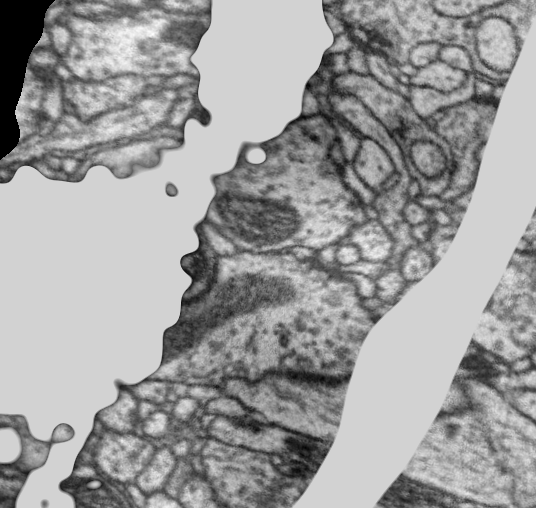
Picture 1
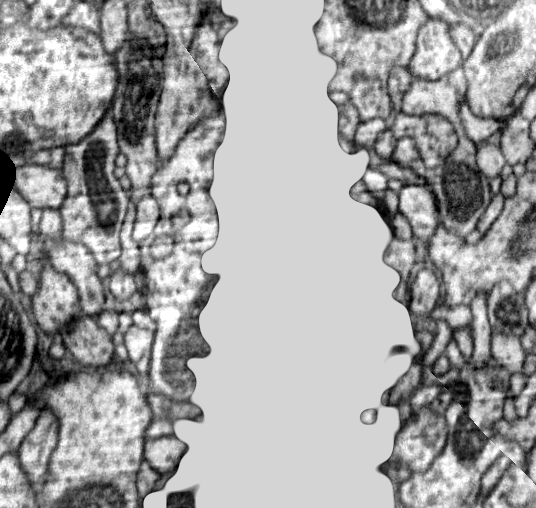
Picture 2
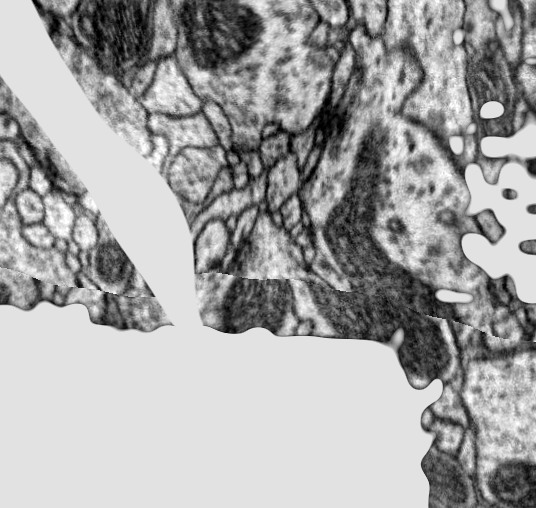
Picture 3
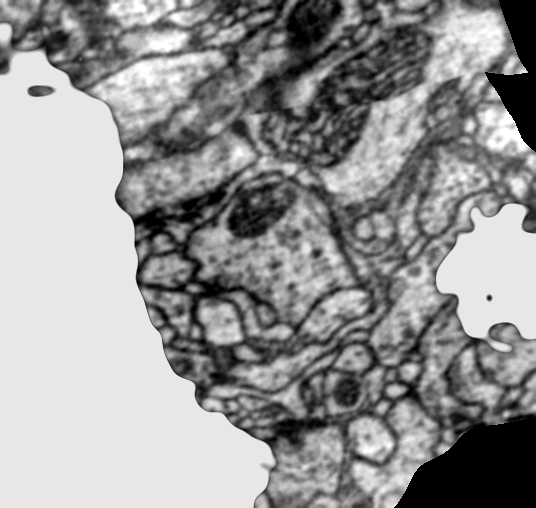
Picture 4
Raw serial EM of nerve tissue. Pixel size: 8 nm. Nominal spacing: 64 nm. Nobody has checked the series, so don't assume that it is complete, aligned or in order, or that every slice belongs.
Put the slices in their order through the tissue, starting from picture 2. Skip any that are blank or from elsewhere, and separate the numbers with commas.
2, 3, 1, 4

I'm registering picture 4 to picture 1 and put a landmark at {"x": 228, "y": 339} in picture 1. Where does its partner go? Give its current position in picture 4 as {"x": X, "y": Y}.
{"x": 248, "y": 88}

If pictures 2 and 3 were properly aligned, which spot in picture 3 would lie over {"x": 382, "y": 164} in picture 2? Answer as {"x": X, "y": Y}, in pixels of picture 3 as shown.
{"x": 241, "y": 199}

